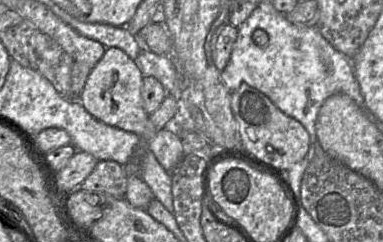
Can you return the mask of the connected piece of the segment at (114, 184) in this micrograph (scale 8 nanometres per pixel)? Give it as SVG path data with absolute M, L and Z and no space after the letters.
M99 161L92 173L79 186L80 189L124 198L127 190L126 168L114 161Z

